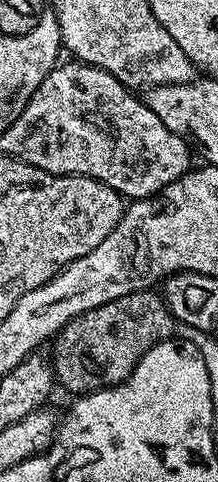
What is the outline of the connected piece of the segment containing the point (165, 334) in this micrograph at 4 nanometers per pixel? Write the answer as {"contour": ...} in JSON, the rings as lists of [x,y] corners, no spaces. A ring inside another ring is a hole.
{"contour":[[[139,289],[137,293],[112,299],[112,303],[104,303],[72,319],[57,334],[52,352],[57,384],[61,388],[63,385],[70,395],[94,393],[97,389],[119,385],[128,380],[136,363],[140,363],[142,356],[153,345],[171,340],[175,333],[174,316],[157,292]]]}

